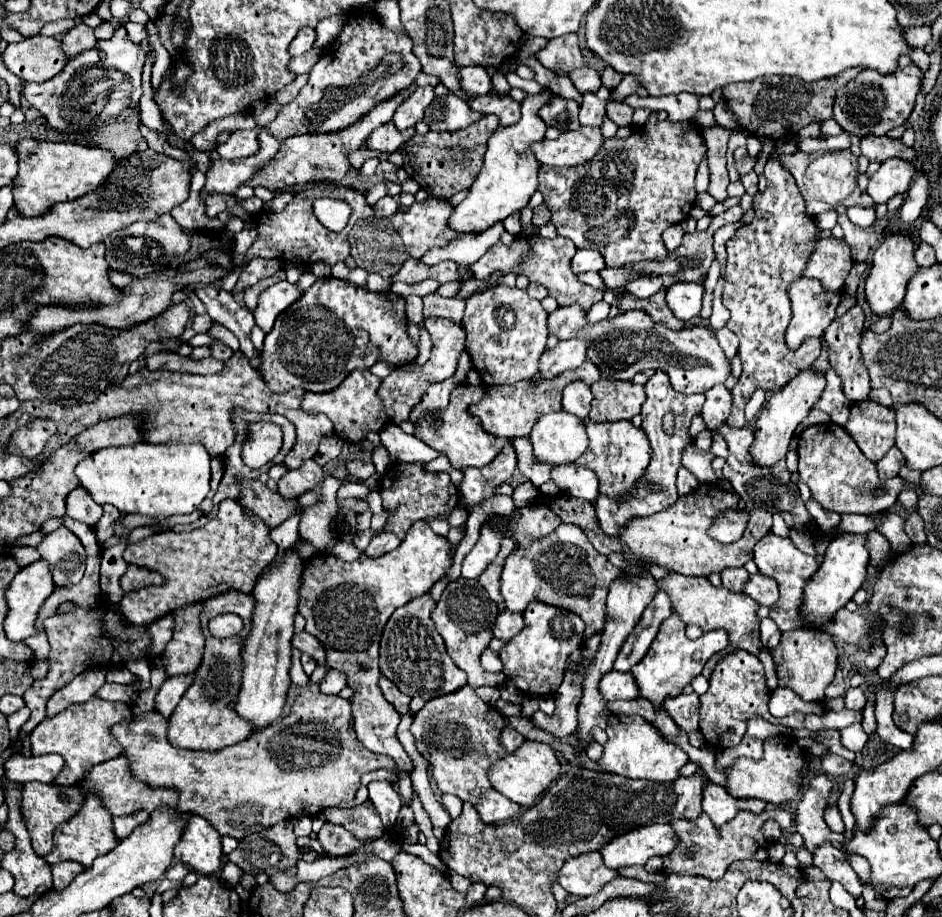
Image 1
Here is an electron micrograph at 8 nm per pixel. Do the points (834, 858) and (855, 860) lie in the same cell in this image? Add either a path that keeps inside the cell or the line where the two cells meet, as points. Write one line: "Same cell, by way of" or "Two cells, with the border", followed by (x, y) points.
Two cells, with the border (848, 855), (849, 865), (851, 865), (854, 871), (856, 871), (857, 875), (861, 878), (861, 881), (865, 883)

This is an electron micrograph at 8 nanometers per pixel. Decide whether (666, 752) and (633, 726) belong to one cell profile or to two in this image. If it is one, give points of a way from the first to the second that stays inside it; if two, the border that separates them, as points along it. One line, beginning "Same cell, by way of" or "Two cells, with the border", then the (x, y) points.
Same cell, by way of (648, 744)

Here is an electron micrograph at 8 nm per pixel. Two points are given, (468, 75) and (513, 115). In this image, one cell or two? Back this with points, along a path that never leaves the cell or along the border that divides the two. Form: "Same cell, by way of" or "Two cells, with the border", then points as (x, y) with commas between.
Two cells, with the border (468, 101), (474, 100), (476, 97), (480, 97), (480, 95), (487, 95), (488, 93), (494, 91)

